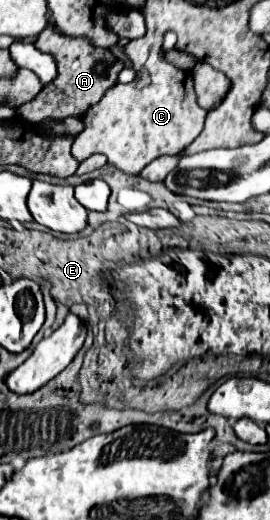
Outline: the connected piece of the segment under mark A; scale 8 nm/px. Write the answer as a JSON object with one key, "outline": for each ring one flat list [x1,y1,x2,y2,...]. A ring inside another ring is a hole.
{"outline":[[52,24,38,36,36,48,56,58,56,64,60,66,60,78,56,78,52,86,42,88,34,100,18,108,18,114,32,124,40,124,44,120,62,122,64,118,70,116,82,116,116,84,116,78,124,68,124,62,114,54,110,54,110,50,96,48,82,38,62,38,62,34,56,34,56,30,52,30]]}

